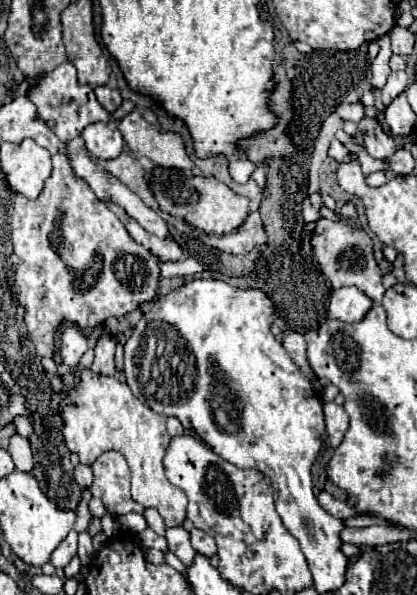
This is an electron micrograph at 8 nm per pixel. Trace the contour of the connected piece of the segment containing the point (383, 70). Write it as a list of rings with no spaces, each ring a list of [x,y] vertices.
[[[385,35],[385,37],[379,37],[377,43],[379,43],[381,51],[379,51],[377,59],[375,59],[373,65],[371,65],[371,85],[373,85],[375,89],[383,89],[385,83],[387,83],[387,77],[389,77],[389,73],[391,73],[391,69],[389,69],[389,59],[391,59],[393,51],[391,51],[389,37],[387,37],[387,35]]]

